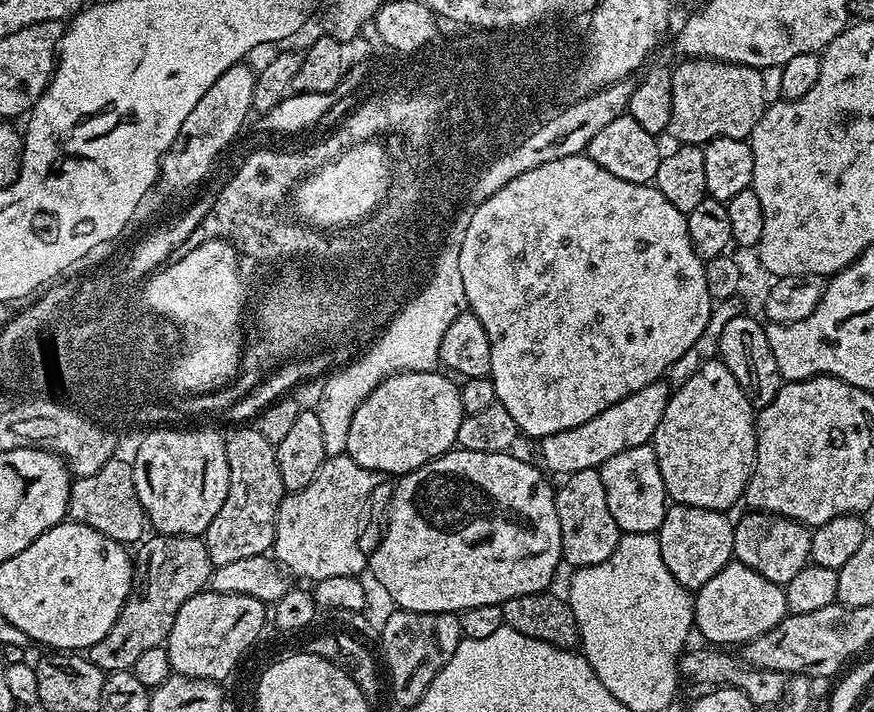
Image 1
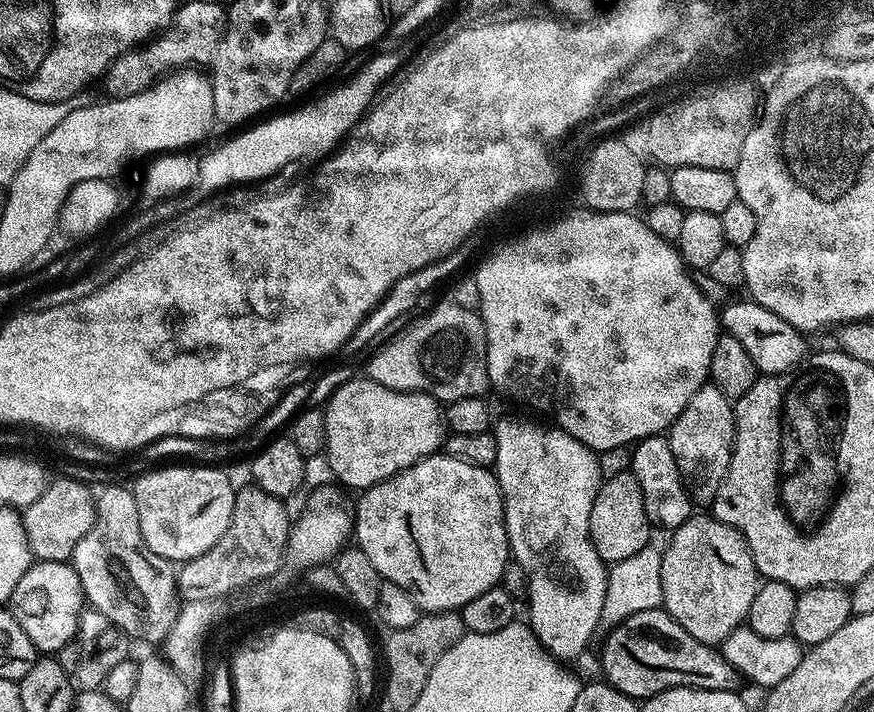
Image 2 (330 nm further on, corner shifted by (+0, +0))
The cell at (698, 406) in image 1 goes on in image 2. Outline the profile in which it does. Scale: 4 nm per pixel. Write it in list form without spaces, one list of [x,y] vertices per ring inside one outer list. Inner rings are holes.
[[[703,384],[694,394],[694,398],[686,402],[686,410],[678,414],[678,418],[666,433],[666,439],[691,499],[697,505],[711,505],[713,496],[724,481],[724,475],[728,473],[732,447],[736,441],[733,401],[728,400],[726,394],[722,394],[722,390],[718,390],[715,384]]]

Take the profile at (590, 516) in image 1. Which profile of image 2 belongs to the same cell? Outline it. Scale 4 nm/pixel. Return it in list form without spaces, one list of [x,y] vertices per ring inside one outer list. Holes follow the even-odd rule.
[[[631,470],[607,477],[601,483],[594,498],[594,506],[590,510],[588,535],[605,565],[622,562],[622,558],[630,558],[630,554],[638,554],[638,550],[649,547],[651,531],[653,529],[649,525],[646,506],[642,502],[642,486],[638,486],[638,478],[634,478]]]

